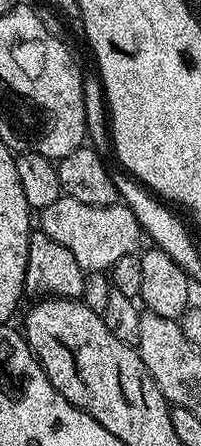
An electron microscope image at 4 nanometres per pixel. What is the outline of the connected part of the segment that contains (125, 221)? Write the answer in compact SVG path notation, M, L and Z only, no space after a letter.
M62 196L47 208L39 211L41 218L40 233L51 236L75 260L79 260L79 268L86 272L108 272L123 256L134 253L143 239L143 231L135 216L124 204L111 206L92 206L83 204L83 200L75 200Z

